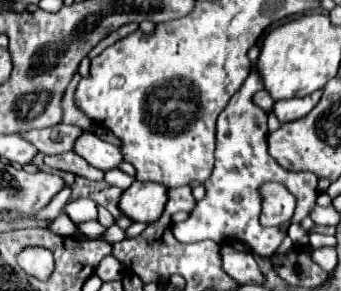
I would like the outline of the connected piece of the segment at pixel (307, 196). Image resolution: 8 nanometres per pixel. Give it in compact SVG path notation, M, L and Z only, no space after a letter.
M253 68L249 78L243 82L241 90L229 100L229 106L219 114L215 168L213 168L213 174L207 178L207 182L203 182L203 186L207 188L207 194L203 200L197 202L195 210L185 222L173 224L173 236L179 242L189 244L189 242L199 242L207 238L217 244L241 242L243 246L247 246L251 252L259 256L271 256L275 248L283 242L283 238L287 236L287 230L283 226L273 226L273 228L261 226L259 222L261 198L257 194L259 184L269 180L281 182L297 198L291 224L299 224L315 206L315 200L319 194L315 174L287 172L267 152L267 114L251 102L251 96L261 88L263 86Z

